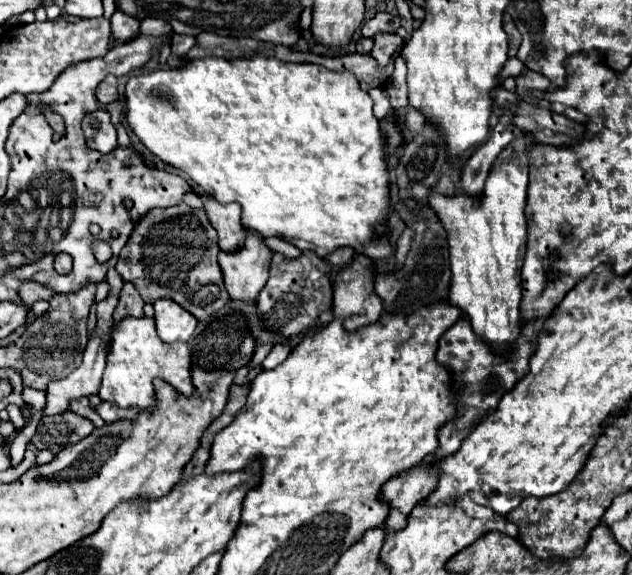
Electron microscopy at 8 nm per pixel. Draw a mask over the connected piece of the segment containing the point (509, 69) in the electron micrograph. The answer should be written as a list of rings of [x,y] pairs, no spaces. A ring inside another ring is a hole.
[[[516,57],[508,58],[497,80],[502,83],[508,77],[517,77],[523,69],[524,64]]]

